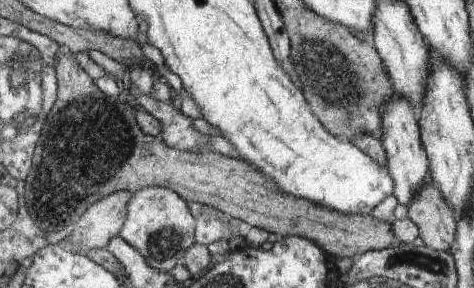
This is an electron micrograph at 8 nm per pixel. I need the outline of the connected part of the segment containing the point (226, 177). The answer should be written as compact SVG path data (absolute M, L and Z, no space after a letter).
M61 46L60 51L58 51L57 57L57 81L58 81L58 99L50 111L50 119L46 121L46 127L42 131L42 139L36 147L36 159L34 159L34 167L32 167L32 191L28 195L28 207L30 207L30 201L32 201L32 211L29 210L29 215L33 217L34 221L37 223L44 232L60 231L62 227L72 228L73 226L78 226L83 216L87 213L90 206L94 203L104 199L106 196L112 195L117 191L128 190L131 192L136 192L146 186L164 186L172 188L177 191L185 200L196 201L201 204L208 204L214 208L219 209L223 213L228 213L235 218L239 218L251 226L258 226L262 229L267 229L270 233L276 233L276 235L281 236L302 236L303 238L308 238L314 240L322 249L324 249L332 257L351 257L356 259L357 257L364 255L370 250L385 250L386 248L391 248L396 244L397 235L393 230L393 224L388 221L383 221L374 217L371 214L347 214L346 212L339 212L333 210L332 208L321 206L320 204L314 203L313 201L307 200L306 198L298 198L294 194L288 194L286 192L280 191L277 183L269 178L259 167L254 164L247 162L246 160L239 161L234 158L223 156L217 152L208 153L196 153L180 151L176 148L170 147L161 136L150 136L146 135L138 121L136 121L136 108L130 107L128 103L117 101L116 97L106 95L98 85L96 85L96 80L92 79L74 59L74 53L68 49L66 46Z

